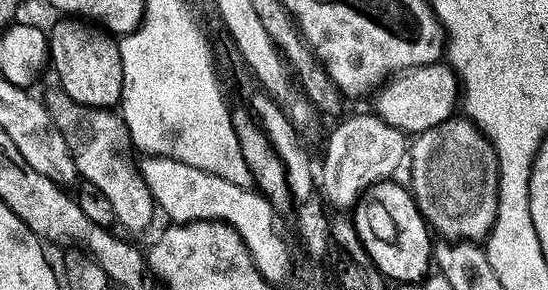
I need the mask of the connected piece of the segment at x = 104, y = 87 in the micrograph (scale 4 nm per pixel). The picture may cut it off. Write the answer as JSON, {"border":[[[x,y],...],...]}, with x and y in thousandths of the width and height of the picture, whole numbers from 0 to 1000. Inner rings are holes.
{"border":[[[141,62],[109,69],[93,110],[89,172],[111,307],[153,366],[212,369],[223,324],[223,200],[215,141],[168,79]]]}

